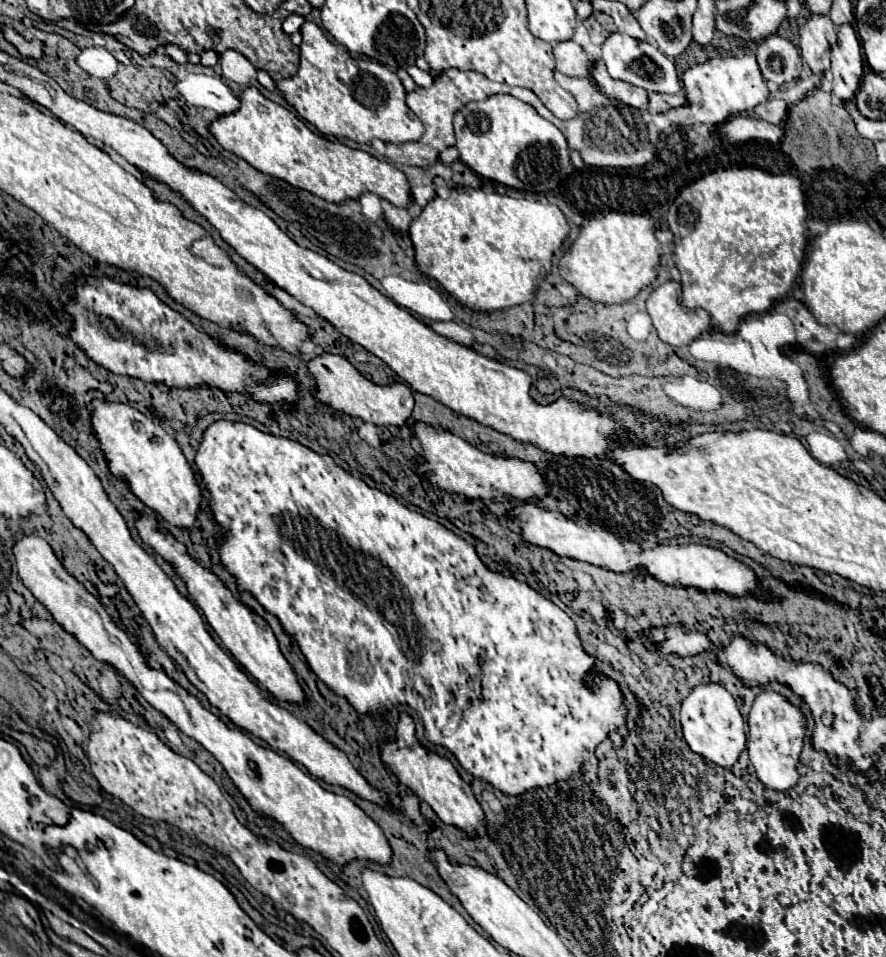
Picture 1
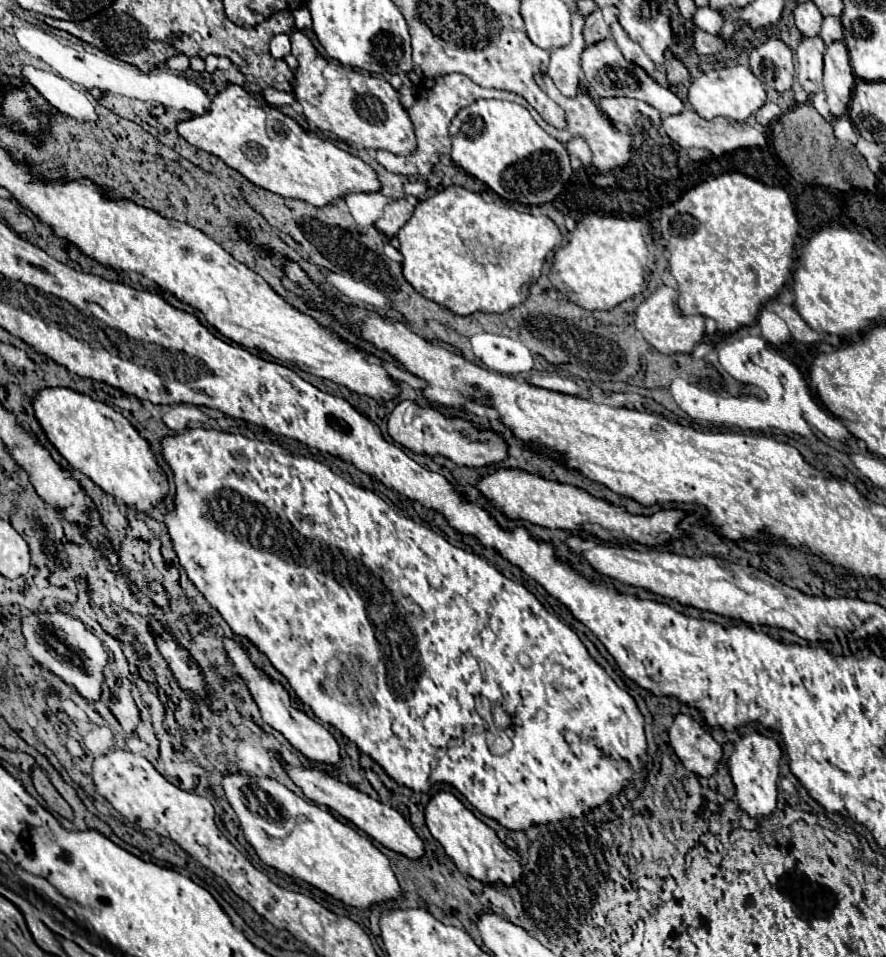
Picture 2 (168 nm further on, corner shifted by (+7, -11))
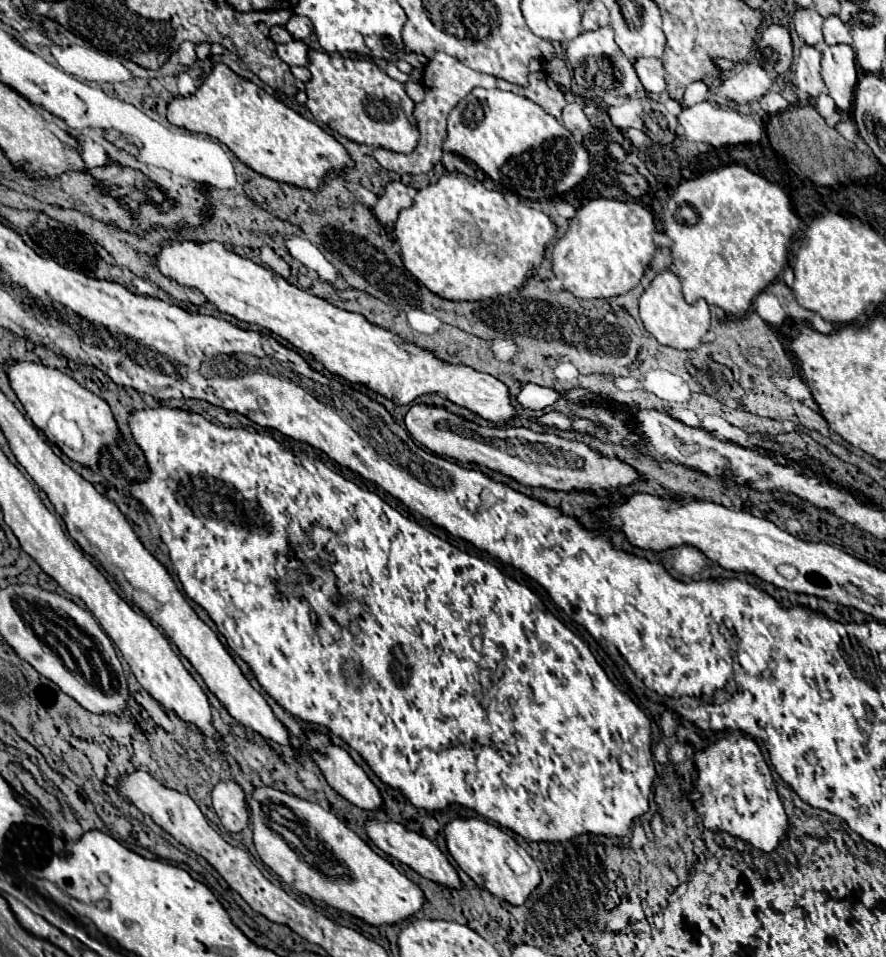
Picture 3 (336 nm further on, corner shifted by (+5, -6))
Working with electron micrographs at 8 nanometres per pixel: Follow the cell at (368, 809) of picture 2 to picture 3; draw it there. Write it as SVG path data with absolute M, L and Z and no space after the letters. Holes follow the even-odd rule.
M368 819L366 821L366 833L374 841L376 847L380 847L384 853L388 853L390 857L398 859L400 863L406 863L408 867L412 867L422 877L426 877L430 881L436 881L440 885L446 885L446 887L460 889L460 879L458 879L456 869L442 855L442 851L434 843L430 843L424 835L408 829L406 825L402 825L398 821L376 821L376 819Z

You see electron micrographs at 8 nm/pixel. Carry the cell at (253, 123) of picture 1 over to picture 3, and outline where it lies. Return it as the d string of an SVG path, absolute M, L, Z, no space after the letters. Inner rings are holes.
M216 63L210 77L194 95L170 101L168 121L192 133L218 139L246 167L278 183L318 191L330 173L352 169L352 157L348 157L344 145L330 133L304 119L252 81L238 77L224 63Z

